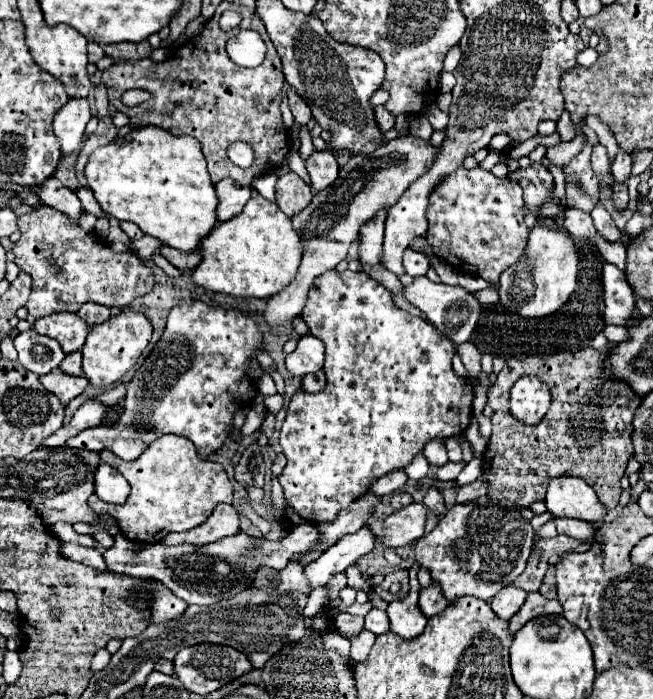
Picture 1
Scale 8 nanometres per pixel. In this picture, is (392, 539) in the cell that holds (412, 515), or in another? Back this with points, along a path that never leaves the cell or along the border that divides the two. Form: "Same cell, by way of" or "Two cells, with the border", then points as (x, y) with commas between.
Same cell, by way of (411, 527)

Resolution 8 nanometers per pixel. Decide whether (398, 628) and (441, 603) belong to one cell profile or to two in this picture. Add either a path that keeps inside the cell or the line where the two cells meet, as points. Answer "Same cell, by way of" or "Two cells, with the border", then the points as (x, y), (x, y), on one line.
Two cells, with the border (421, 588), (418, 597), (419, 608), (420, 611), (423, 612), (423, 614), (428, 619)

